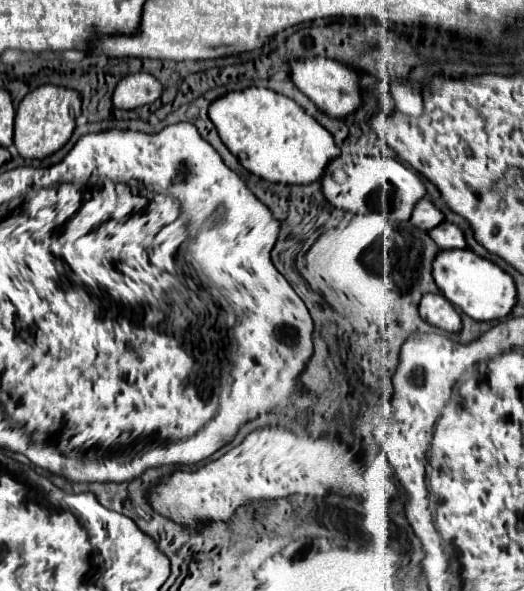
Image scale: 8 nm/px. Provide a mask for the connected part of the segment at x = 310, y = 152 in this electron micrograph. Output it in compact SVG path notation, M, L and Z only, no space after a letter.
M249 86L227 92L211 102L209 118L215 124L223 144L231 150L231 154L235 154L241 166L271 182L315 182L323 174L327 160L339 156L339 146L333 136L315 118L311 118L291 98L269 88Z

